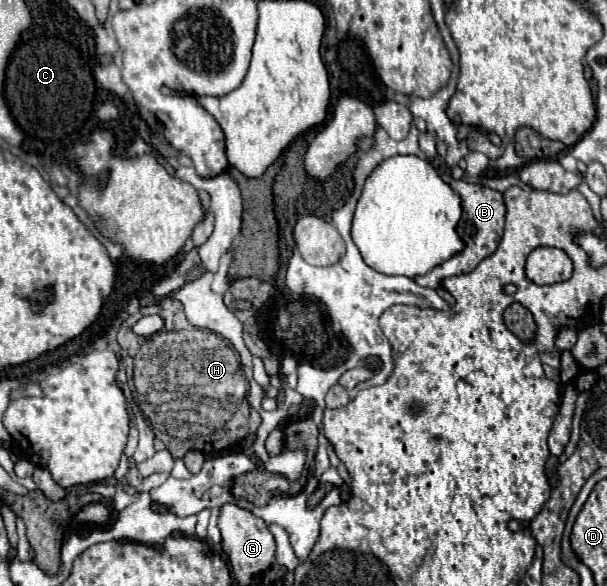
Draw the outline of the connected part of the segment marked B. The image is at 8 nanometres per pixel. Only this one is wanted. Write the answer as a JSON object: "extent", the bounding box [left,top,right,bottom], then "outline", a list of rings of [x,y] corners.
{"extent":[415,181,507,289],"outline":[[[451,181],[449,185],[459,193],[459,197],[463,201],[463,217],[459,221],[459,235],[465,241],[465,249],[459,255],[455,255],[449,261],[445,261],[443,265],[437,265],[435,269],[431,269],[427,275],[415,277],[415,283],[421,285],[421,287],[437,289],[441,285],[441,281],[447,279],[447,277],[471,273],[485,257],[489,257],[497,249],[497,245],[499,245],[501,237],[503,237],[507,207],[505,207],[505,199],[503,199],[501,191],[489,189],[485,185],[467,183],[467,181]]]}

